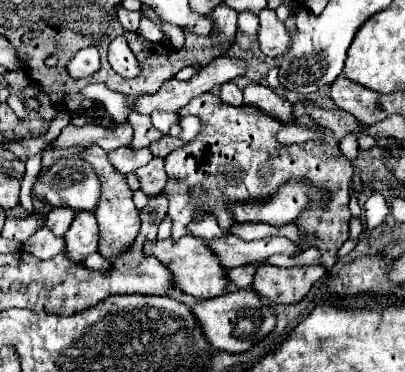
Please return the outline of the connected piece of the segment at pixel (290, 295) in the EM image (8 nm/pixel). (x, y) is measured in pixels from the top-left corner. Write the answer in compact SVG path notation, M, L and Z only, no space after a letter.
M260 266L254 276L252 290L262 298L272 300L274 304L298 304L318 282L326 276L326 268L278 268L278 266Z

